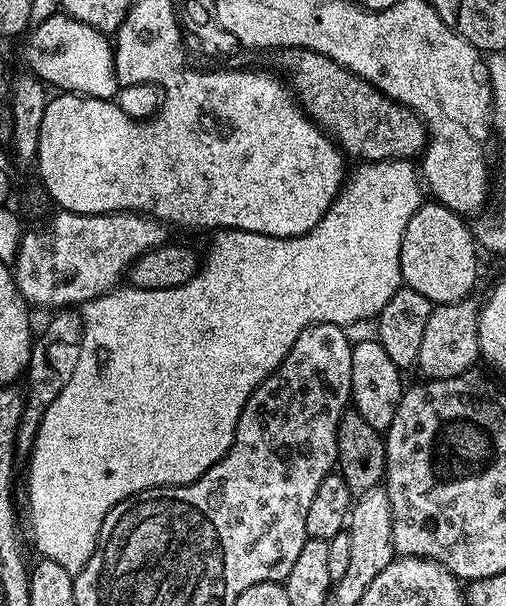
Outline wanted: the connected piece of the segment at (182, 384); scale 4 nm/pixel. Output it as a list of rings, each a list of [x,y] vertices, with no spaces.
[[[410,159],[401,160],[368,160],[358,165],[355,173],[350,173],[349,179],[339,189],[338,196],[329,206],[329,210],[305,234],[293,237],[266,236],[256,232],[246,232],[236,228],[220,228],[214,233],[211,240],[211,249],[207,256],[202,257],[198,273],[189,282],[171,289],[139,289],[132,286],[119,286],[92,300],[86,300],[81,305],[81,319],[83,322],[83,341],[79,343],[79,361],[69,378],[65,382],[65,390],[57,394],[53,406],[45,410],[41,422],[34,429],[35,449],[31,452],[31,465],[27,468],[27,508],[31,511],[31,536],[35,539],[35,548],[38,555],[45,560],[57,562],[57,566],[65,566],[71,573],[80,572],[89,562],[93,550],[99,541],[101,522],[105,522],[105,514],[117,506],[127,496],[144,492],[150,488],[164,488],[188,484],[209,466],[213,466],[229,450],[235,437],[237,422],[241,418],[241,410],[245,402],[261,386],[261,382],[289,354],[293,342],[305,330],[314,324],[338,324],[348,326],[358,320],[374,321],[380,310],[393,298],[393,294],[404,283],[401,266],[401,242],[405,226],[413,215],[425,203],[425,188],[421,183],[420,173]]]

